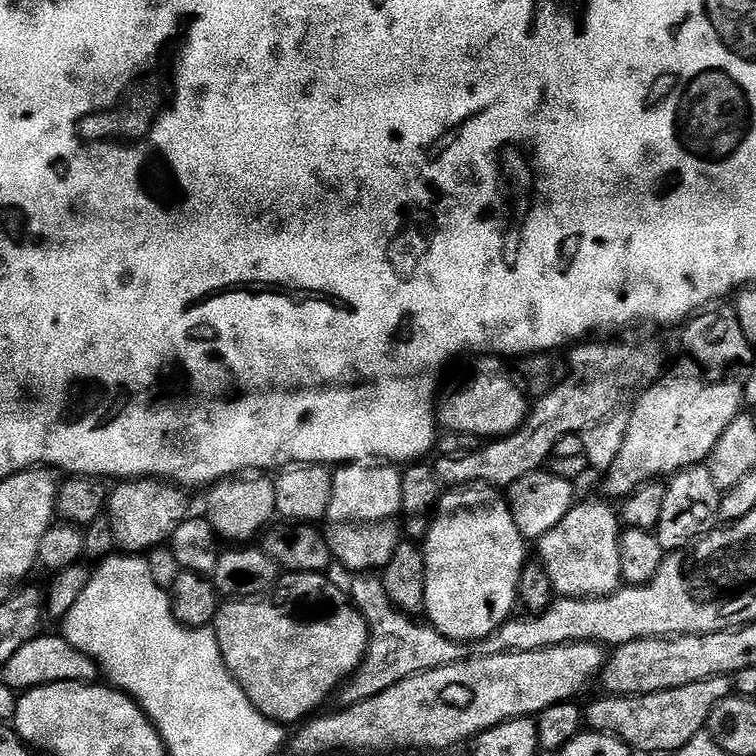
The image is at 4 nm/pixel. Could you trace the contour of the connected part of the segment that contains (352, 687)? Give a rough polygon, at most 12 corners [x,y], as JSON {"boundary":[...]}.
{"boundary":[[379,575],[350,599],[368,627],[341,705],[465,659],[463,643],[398,611]]}

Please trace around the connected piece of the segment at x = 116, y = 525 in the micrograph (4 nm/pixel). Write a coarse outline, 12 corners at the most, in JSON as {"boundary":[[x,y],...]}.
{"boundary":[[120,482],[106,515],[116,548],[147,554],[189,519],[171,482]]}

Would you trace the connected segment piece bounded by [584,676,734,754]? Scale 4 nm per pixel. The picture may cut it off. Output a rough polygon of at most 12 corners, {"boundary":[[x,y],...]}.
{"boundary":[[730,676],[653,696],[601,695],[585,725],[675,754],[733,695]]}

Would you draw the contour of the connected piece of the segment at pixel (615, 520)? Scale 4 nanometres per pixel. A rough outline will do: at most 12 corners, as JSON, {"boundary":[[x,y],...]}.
{"boundary":[[573,504],[539,540],[557,597],[622,586],[622,521]]}

